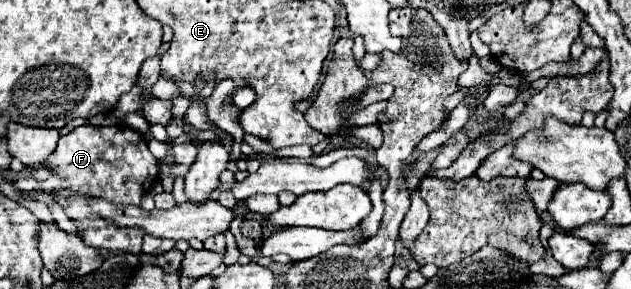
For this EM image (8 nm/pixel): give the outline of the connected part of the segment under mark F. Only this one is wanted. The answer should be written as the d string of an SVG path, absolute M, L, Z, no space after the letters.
M127 125L77 127L69 135L59 139L57 149L53 151L53 155L49 155L45 165L53 167L57 175L67 177L71 181L71 191L101 195L113 199L113 203L125 205L139 205L143 193L149 191L159 175L157 161L149 153L145 137Z

